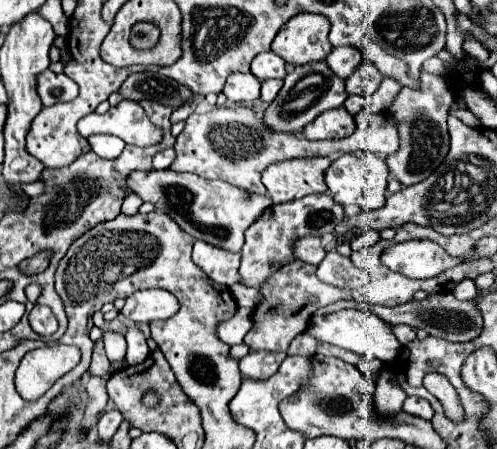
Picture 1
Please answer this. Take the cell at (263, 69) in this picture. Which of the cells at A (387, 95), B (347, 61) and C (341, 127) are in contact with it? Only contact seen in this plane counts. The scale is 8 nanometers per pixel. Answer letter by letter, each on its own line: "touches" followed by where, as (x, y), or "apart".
A: apart
B: apart
C: apart

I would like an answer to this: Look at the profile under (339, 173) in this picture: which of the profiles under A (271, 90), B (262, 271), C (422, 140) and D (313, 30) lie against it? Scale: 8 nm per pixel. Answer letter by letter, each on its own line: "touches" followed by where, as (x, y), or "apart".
A: apart
B: touches (334, 200)
C: touches (387, 167)
D: apart

